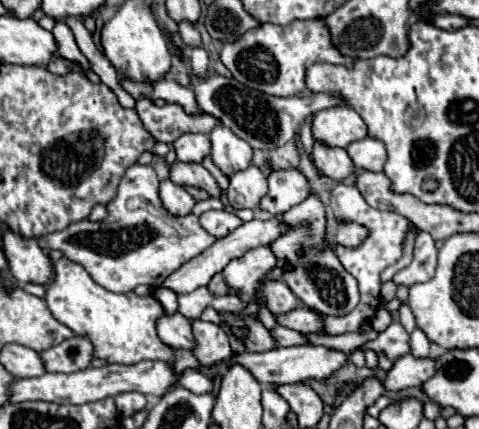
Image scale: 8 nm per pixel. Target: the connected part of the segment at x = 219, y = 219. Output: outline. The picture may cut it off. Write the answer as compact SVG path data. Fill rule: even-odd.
M206 211L200 215L200 223L214 237L226 237L242 225L242 221L230 211Z

